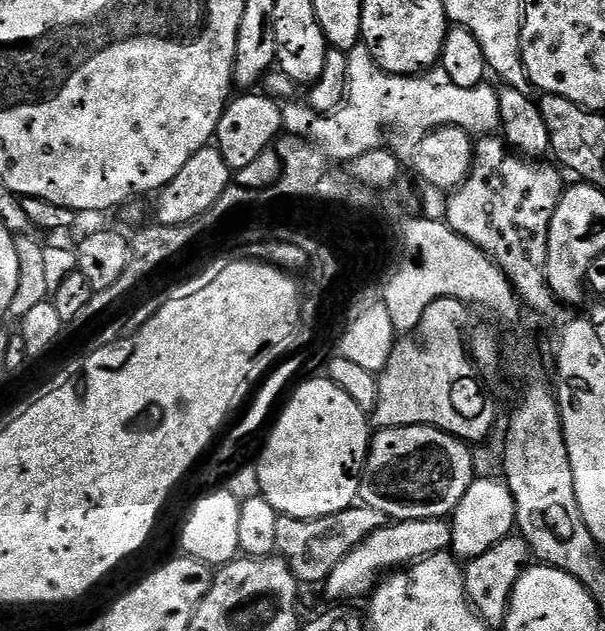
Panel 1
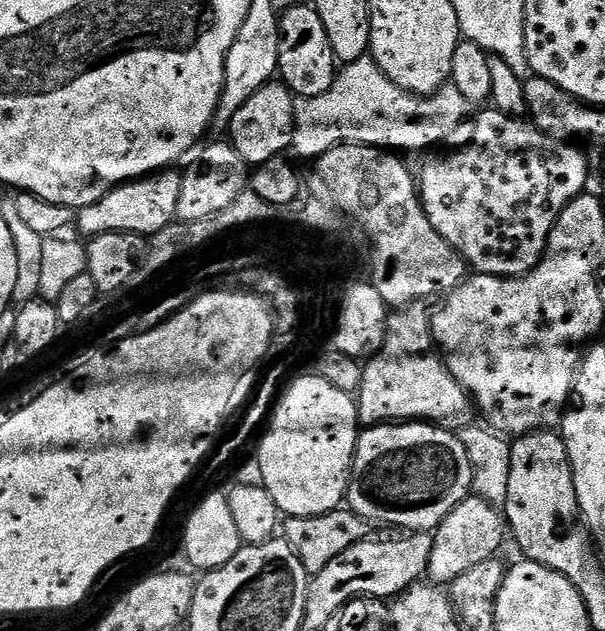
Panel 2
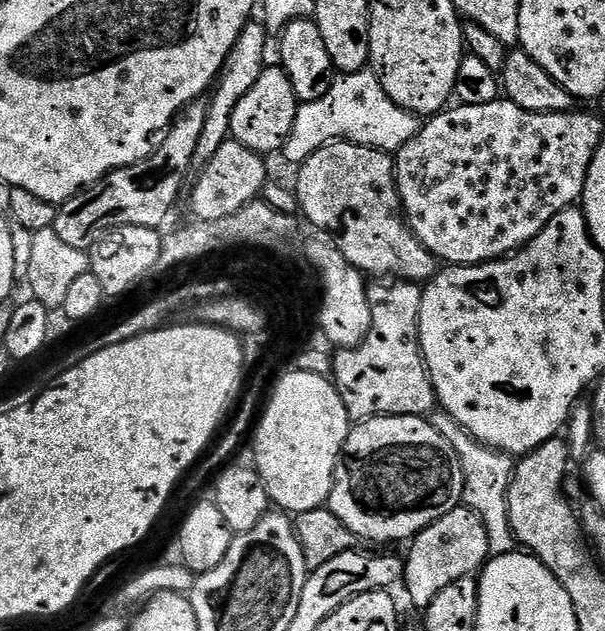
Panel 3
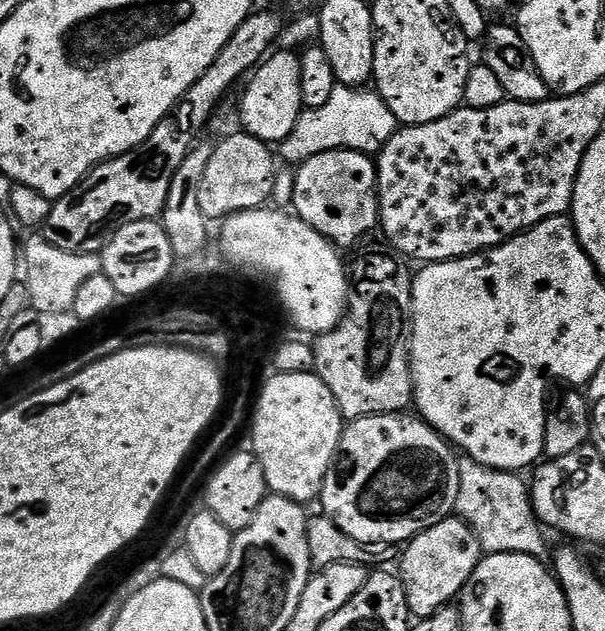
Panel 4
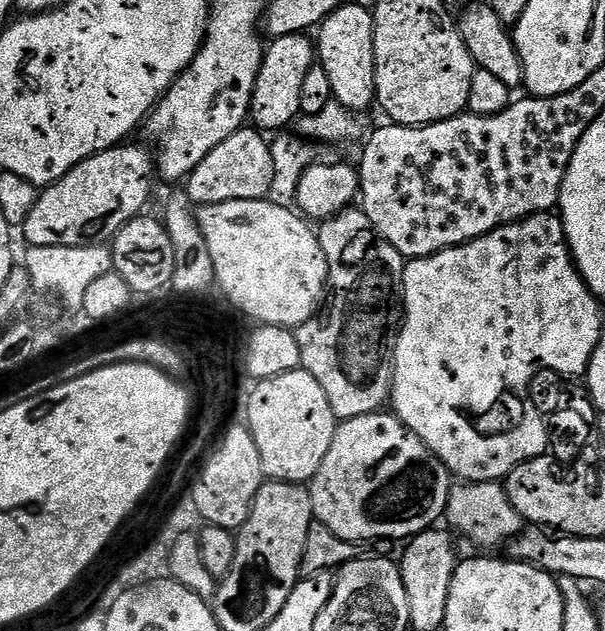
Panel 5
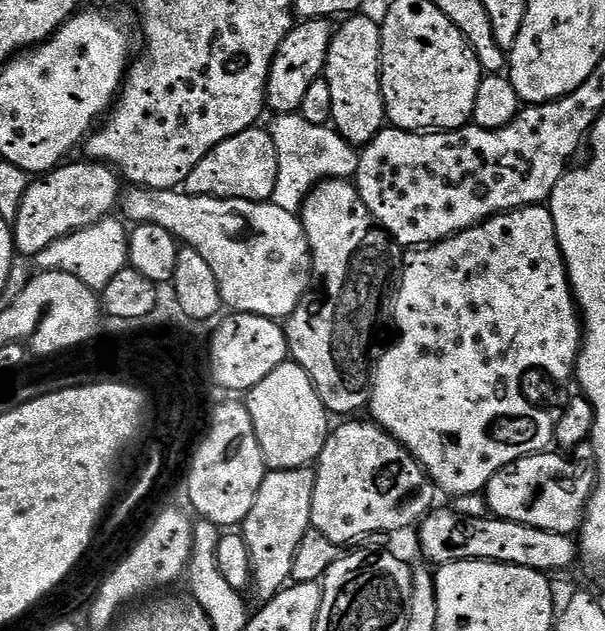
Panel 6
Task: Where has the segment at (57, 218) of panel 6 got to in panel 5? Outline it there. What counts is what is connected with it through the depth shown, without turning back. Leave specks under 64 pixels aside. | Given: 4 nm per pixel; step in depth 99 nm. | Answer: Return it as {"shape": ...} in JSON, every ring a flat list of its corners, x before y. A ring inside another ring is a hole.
{"shape":[[125,142,117,147,94,154,86,158,74,170,70,170,60,180,47,185,41,191,38,202,34,202,34,210,30,210,30,218,26,218,22,235,31,246,94,246,107,245,134,217,141,215,152,196,152,176,157,175,158,164,153,153,139,148,133,142]]}

